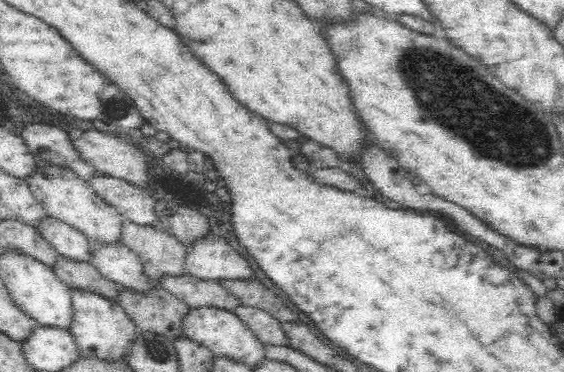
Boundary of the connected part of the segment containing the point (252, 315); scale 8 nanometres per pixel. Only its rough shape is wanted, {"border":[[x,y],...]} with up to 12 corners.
{"border":[[241,304],[232,312],[261,343],[287,346],[280,321]]}

